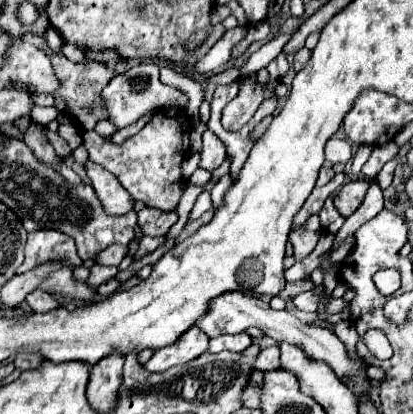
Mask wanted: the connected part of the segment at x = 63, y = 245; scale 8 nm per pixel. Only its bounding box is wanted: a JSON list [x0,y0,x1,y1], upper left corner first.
[17,229,83,273]

